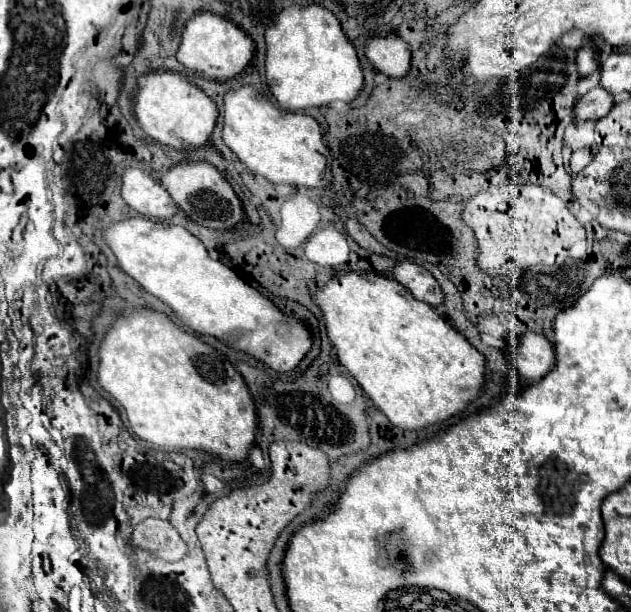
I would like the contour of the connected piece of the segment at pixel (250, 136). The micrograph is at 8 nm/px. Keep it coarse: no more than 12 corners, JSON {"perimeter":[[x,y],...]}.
{"perimeter":[[251,85],[225,95],[225,145],[271,183],[327,187],[321,125]]}

